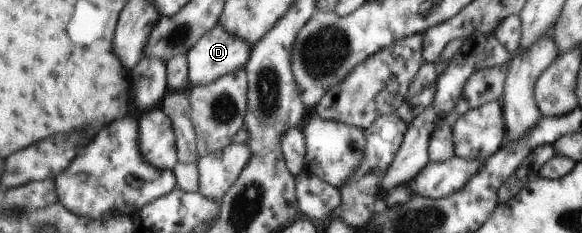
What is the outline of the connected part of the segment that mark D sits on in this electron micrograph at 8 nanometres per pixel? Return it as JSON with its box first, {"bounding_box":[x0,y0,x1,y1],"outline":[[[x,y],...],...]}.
{"bounding_box":[185,25,252,87],"outline":[[[216,25],[189,50],[188,54],[185,54],[188,61],[190,87],[210,84],[221,76],[230,74],[230,72],[234,72],[240,68],[245,68],[249,57],[252,56],[251,52],[250,44],[246,40],[236,38],[225,28]]]}

